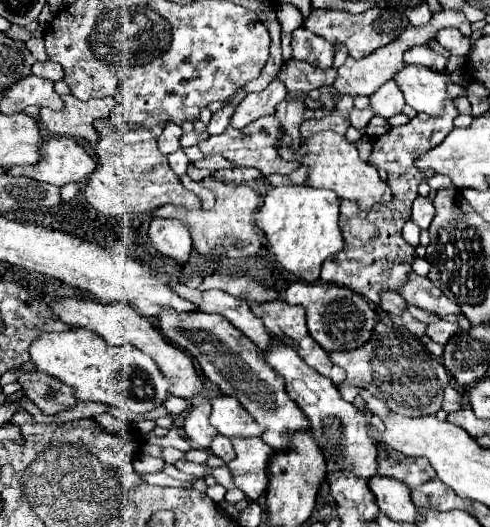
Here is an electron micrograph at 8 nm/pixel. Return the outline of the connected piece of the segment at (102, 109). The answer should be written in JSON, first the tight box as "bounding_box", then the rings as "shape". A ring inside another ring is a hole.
{"bounding_box":[40,95,114,143],"shape":[[[64,95],[64,109],[62,111],[50,111],[40,109],[40,121],[54,137],[74,137],[74,139],[86,139],[90,143],[98,141],[98,131],[94,129],[94,121],[100,117],[108,117],[110,109],[114,107],[114,99],[90,99],[90,101],[78,101],[72,95]]]}

